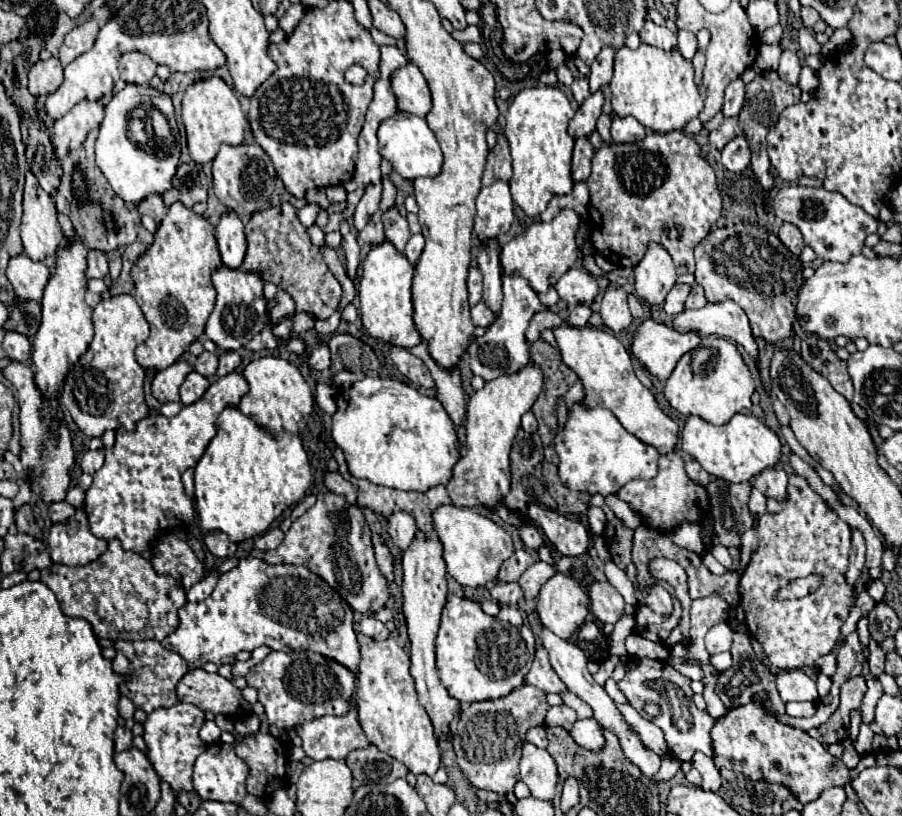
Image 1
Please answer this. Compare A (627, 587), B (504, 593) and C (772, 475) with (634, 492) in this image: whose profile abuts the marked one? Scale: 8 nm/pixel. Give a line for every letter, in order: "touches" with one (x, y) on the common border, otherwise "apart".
A: apart
B: apart
C: apart

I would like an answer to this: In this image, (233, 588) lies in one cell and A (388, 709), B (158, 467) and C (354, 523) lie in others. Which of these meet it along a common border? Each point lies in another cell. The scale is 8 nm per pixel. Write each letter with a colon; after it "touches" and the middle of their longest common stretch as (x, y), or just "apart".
A: touches (359, 654)
B: apart
C: touches (312, 572)

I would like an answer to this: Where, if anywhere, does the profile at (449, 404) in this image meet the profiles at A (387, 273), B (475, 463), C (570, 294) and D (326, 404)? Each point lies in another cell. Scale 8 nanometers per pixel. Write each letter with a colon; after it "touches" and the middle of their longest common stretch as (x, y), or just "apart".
A: touches (416, 345)
B: touches (465, 410)
C: apart
D: apart

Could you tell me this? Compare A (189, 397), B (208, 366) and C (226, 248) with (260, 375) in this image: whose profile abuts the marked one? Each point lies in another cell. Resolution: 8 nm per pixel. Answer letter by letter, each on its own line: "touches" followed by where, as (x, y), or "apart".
A: apart
B: apart
C: apart

